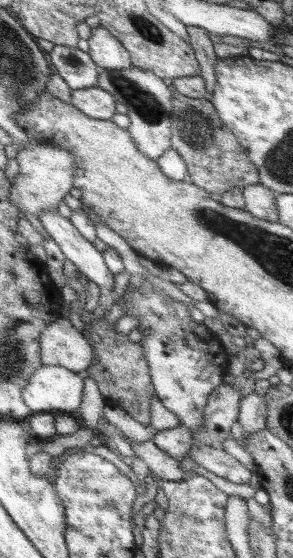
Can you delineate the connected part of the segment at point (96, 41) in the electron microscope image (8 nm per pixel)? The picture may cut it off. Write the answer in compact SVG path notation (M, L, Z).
M105 28L91 30L89 52L87 54L91 56L91 62L93 62L93 66L97 66L97 70L107 70L109 72L109 70L131 68L129 52Z

